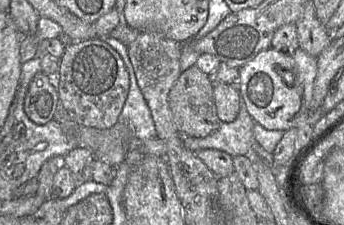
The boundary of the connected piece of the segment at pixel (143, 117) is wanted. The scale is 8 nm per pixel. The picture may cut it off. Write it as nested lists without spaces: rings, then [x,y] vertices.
[[[112,37],[106,38],[106,42],[120,54],[129,74],[129,92],[118,123],[127,125],[134,139],[139,139],[141,142],[153,139],[157,136],[155,124],[150,109],[138,86],[127,46]]]

